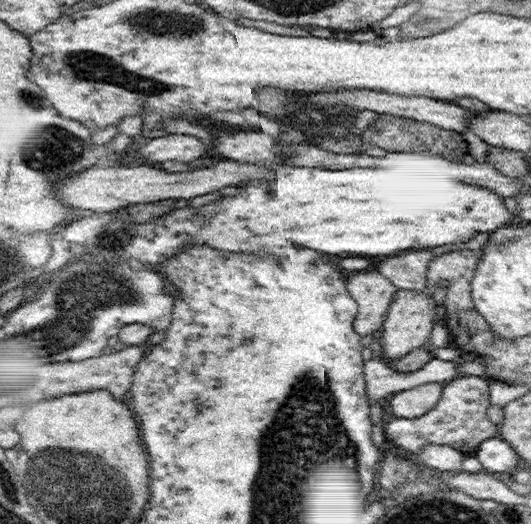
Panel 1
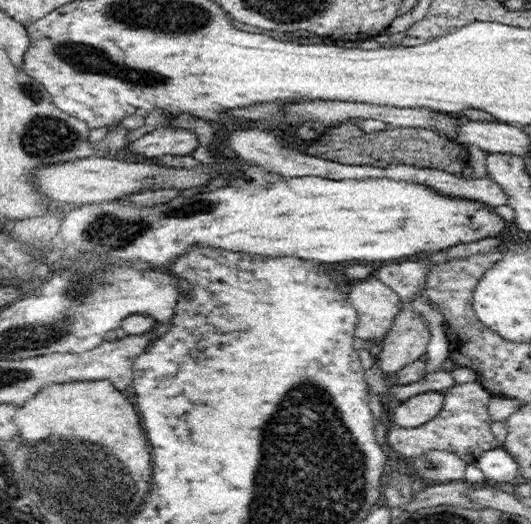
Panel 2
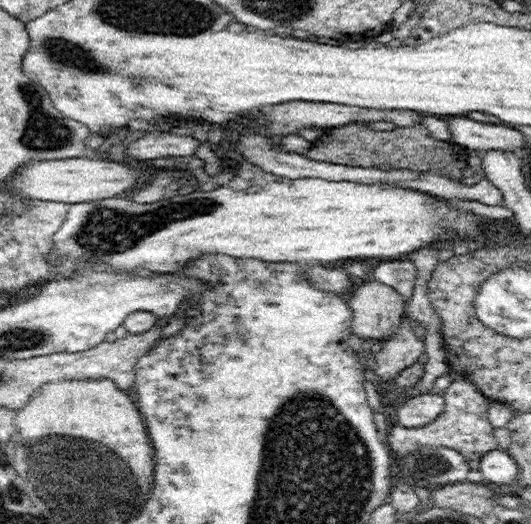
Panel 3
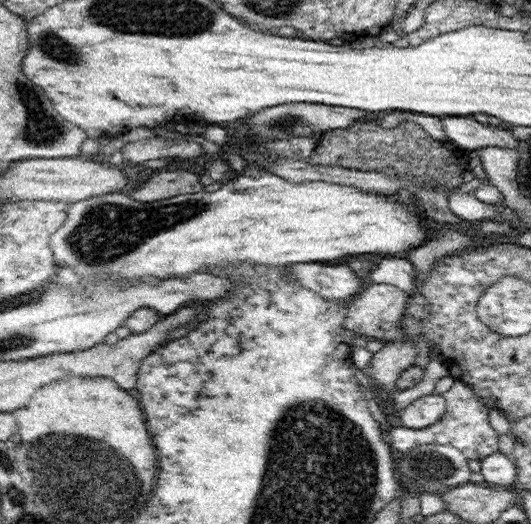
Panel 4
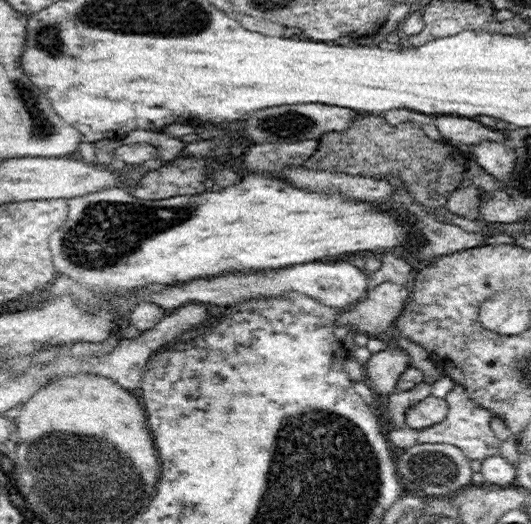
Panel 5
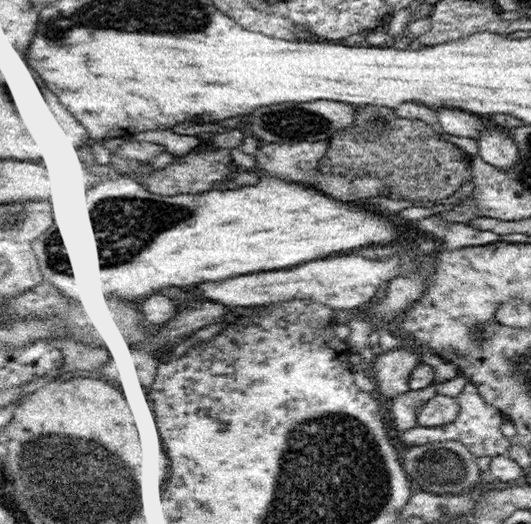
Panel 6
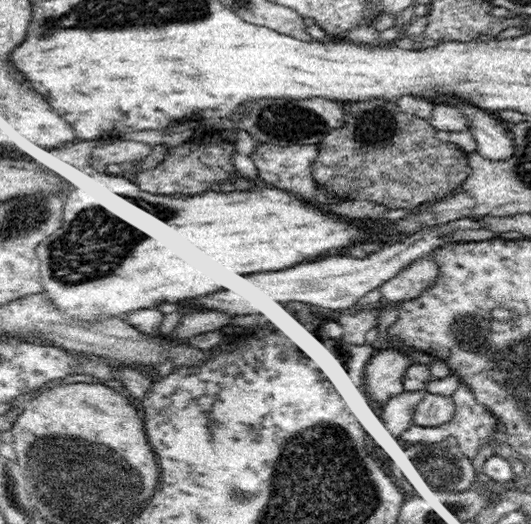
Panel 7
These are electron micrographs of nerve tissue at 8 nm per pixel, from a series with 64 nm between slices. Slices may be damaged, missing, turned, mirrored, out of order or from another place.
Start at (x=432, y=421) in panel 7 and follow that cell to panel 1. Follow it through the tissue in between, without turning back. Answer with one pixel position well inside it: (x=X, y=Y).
(x=416, y=403)

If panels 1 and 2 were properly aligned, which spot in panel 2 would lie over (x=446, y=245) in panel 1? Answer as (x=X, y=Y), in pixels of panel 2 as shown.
(x=447, y=253)

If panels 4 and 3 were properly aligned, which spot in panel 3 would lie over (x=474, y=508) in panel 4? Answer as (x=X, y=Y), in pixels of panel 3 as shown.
(x=474, y=508)

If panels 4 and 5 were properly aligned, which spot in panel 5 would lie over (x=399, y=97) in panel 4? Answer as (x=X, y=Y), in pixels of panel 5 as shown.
(x=399, y=97)

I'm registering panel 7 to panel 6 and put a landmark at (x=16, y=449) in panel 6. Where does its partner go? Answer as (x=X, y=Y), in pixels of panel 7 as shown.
(x=22, y=450)

